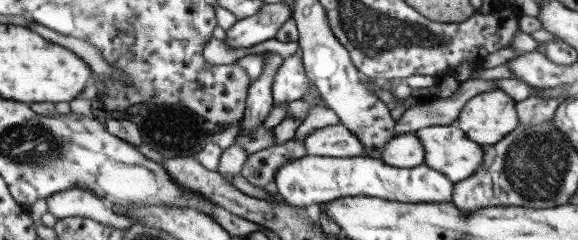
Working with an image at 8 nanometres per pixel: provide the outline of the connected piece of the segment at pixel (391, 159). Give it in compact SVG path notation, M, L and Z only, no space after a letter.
M413 133L394 136L381 151L381 161L390 167L413 168L423 164L424 152Z

